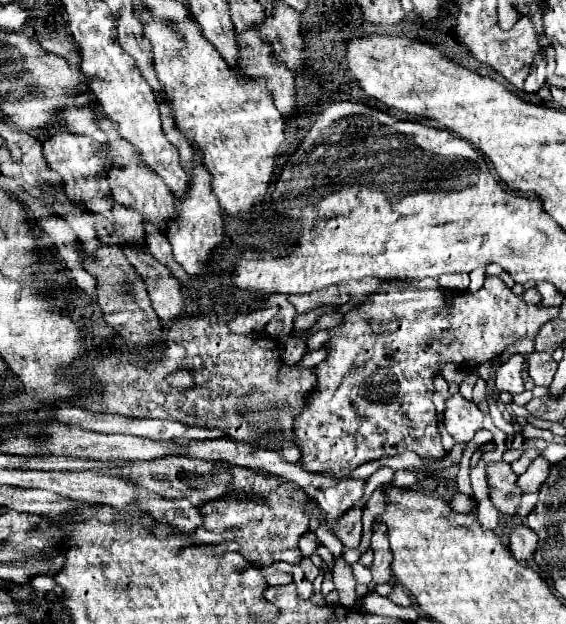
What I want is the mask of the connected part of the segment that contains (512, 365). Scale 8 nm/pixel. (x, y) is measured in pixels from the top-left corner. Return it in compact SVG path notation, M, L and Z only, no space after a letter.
M512 353L496 371L496 387L510 393L522 393L524 391L522 377L520 377L522 363L524 363L524 355Z

